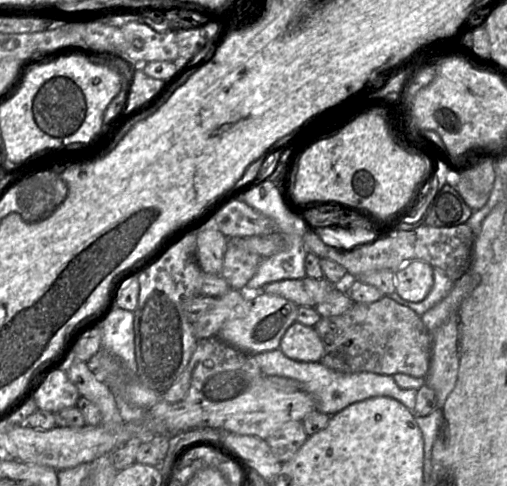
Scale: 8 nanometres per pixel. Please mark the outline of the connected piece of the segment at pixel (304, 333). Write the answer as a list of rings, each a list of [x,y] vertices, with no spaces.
[[[294,322],[281,338],[279,349],[288,358],[300,362],[319,362],[323,343],[314,327]]]

